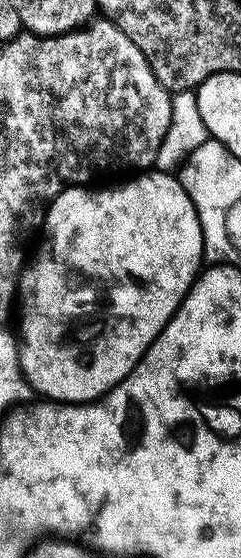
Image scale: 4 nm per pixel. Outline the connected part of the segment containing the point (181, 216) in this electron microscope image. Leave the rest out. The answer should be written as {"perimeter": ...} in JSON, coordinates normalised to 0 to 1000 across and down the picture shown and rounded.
{"perimeter":[[[627,306],[606,314],[560,314],[531,332],[477,332],[465,339],[378,339],[394,335],[282,335],[261,339],[220,355],[212,366],[195,371],[195,387],[187,391],[187,412],[195,419],[178,425],[178,441],[162,446],[162,455],[145,462],[124,462],[120,473],[83,487],[79,516],[71,520],[71,568],[79,561],[79,597],[71,595],[71,620],[79,624],[79,659],[95,663],[95,676],[112,681],[116,690],[149,706],[174,708],[183,713],[249,722],[357,722],[365,719],[407,719],[427,706],[465,697],[469,692],[494,690],[519,679],[519,672],[535,672],[535,665],[552,665],[552,658],[593,642],[602,629],[651,608],[651,600],[668,600],[668,593],[701,579],[710,566],[743,556],[751,541],[776,534],[776,523],[793,513],[809,509],[817,491],[830,487],[834,477],[846,473],[842,459],[842,416],[834,414],[834,400],[817,378],[801,371],[801,364],[784,357],[784,349],[768,342],[768,335],[743,324],[739,315],[714,314],[693,306]]]}

